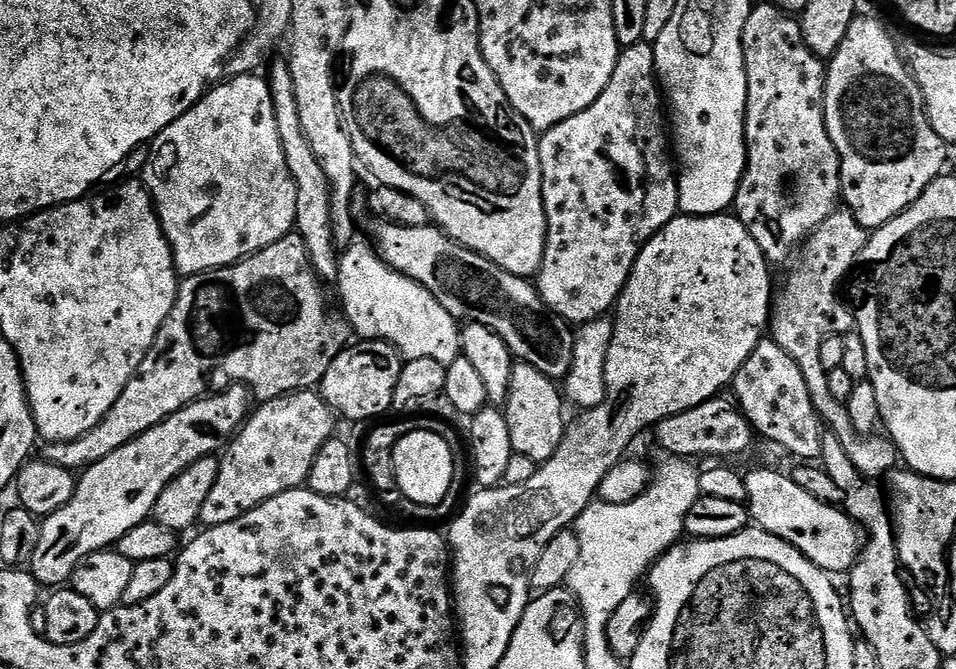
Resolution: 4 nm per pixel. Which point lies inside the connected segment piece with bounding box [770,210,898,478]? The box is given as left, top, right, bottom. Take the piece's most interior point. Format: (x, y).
(806, 312)

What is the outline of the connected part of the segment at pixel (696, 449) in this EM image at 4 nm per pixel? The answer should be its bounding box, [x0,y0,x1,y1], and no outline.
[654,398,754,458]

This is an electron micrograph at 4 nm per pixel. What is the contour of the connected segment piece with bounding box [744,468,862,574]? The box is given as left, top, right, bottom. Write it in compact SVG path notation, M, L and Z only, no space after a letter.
M768 468L747 473L744 481L748 495L746 507L755 527L782 538L823 572L847 573L855 566L862 551L862 532L856 521L845 514L843 508L813 498L811 494L806 494L806 490L802 490L802 486L794 486L791 475L784 473L783 476L782 473L771 472Z

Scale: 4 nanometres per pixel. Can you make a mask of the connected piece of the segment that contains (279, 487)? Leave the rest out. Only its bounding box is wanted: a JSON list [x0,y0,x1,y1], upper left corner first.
[199,391,338,528]

